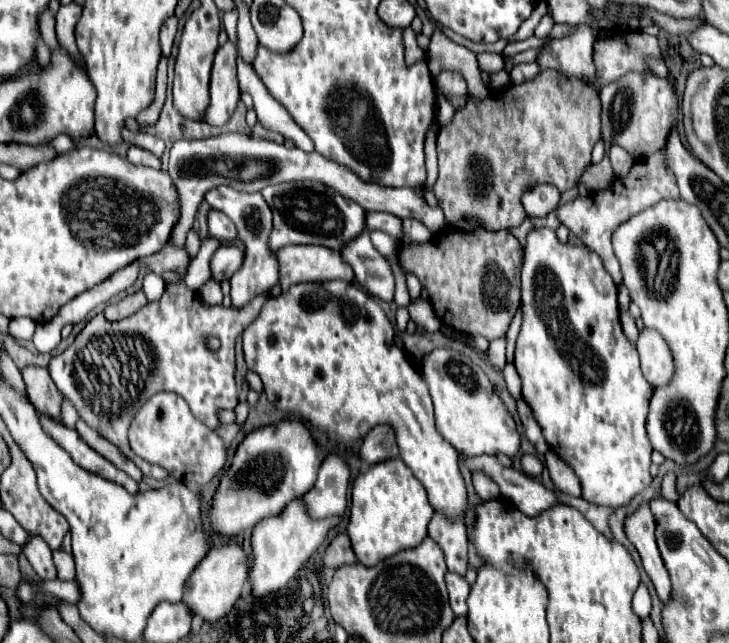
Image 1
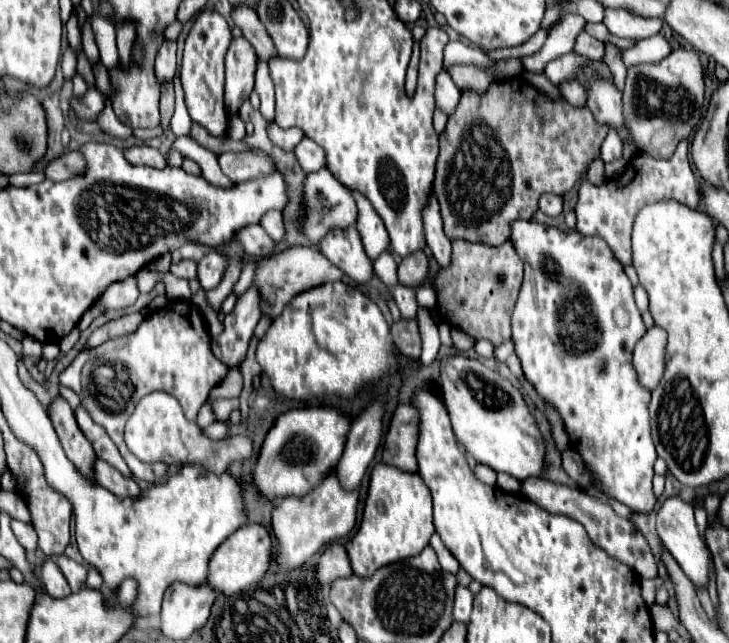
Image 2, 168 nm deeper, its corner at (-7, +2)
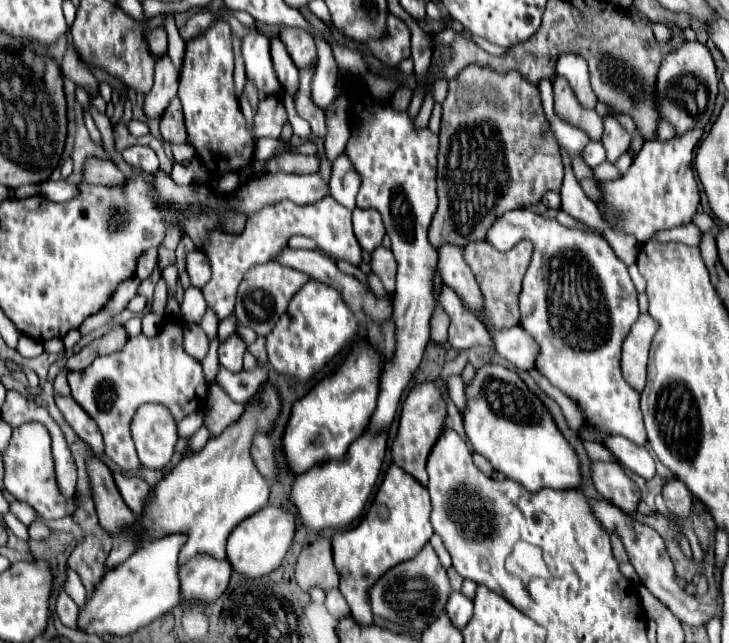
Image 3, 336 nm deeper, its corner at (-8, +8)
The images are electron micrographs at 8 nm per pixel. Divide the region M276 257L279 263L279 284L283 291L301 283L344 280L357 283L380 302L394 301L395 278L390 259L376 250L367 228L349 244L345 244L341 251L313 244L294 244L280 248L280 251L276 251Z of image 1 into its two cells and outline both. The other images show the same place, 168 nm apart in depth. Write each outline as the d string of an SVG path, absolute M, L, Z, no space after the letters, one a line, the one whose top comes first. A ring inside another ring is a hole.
M367 228L349 244L344 245L341 259L352 267L355 283L364 291L380 302L394 301L395 278L390 259L376 250Z
M294 244L280 248L276 257L283 291L308 282L344 280L355 283L354 271L341 259L341 251L313 244Z

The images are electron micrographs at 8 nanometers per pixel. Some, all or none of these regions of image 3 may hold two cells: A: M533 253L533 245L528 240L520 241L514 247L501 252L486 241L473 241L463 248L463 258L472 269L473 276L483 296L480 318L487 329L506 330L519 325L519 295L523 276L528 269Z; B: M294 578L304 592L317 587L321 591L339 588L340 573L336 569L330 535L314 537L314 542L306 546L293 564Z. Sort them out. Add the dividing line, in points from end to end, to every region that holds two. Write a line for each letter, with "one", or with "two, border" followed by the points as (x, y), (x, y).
A: one
B: one

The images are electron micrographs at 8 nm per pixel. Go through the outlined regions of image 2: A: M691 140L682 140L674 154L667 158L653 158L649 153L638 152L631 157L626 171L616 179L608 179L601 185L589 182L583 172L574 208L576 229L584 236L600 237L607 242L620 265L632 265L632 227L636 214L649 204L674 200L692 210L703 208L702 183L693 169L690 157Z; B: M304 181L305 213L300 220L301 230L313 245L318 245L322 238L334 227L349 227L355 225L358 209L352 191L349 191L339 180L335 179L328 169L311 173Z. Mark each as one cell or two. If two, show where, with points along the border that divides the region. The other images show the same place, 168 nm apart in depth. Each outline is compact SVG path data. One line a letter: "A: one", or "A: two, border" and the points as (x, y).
A: one
B: one

